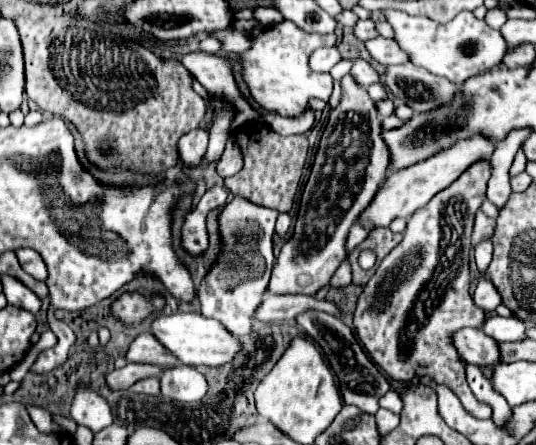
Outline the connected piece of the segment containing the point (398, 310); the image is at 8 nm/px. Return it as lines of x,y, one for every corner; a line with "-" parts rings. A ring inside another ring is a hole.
480,159
472,163
452,185
448,185
448,189
436,193
422,209
418,209
408,219
404,239
382,259
378,271
364,285
354,311
354,327
362,347
392,381
410,383
422,377
430,377
436,385
446,385
448,389
452,389
462,401
464,409
476,419
490,419
492,407
480,403
472,395
462,369
464,361
458,357
450,335
462,327
482,327
482,321
486,317
486,313
474,303
470,293
470,237
474,217
486,199
486,185
490,175
490,159

